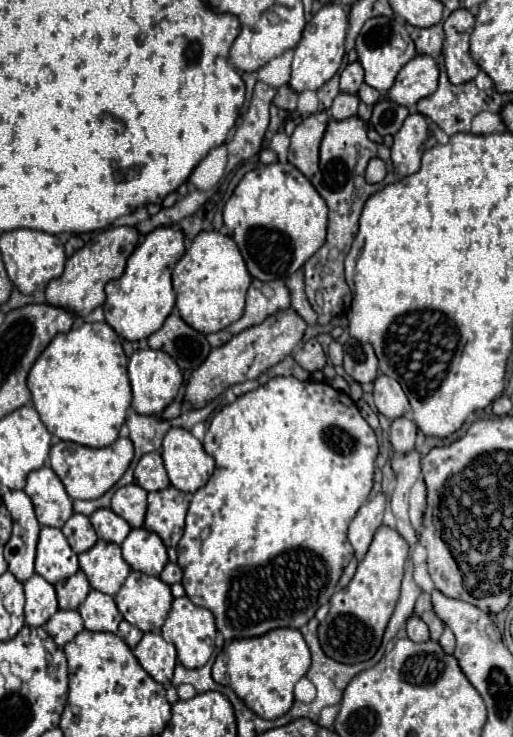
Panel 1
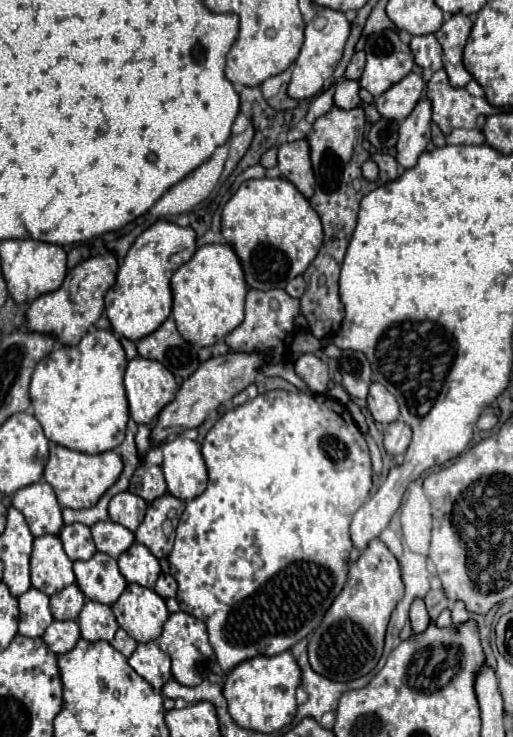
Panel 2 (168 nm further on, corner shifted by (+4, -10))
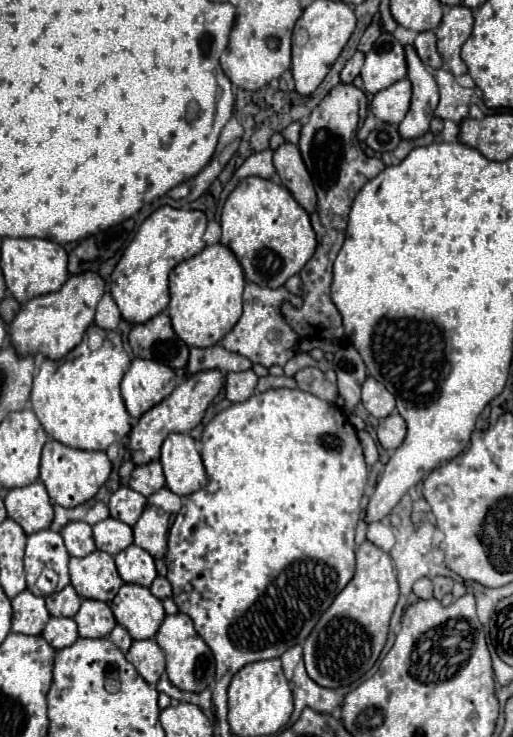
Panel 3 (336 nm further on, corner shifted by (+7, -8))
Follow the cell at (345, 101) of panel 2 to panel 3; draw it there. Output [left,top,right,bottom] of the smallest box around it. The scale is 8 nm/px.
[340,52,364,84]

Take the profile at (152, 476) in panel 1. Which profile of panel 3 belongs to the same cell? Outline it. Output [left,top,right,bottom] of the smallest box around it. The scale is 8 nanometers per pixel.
[128,462,166,498]

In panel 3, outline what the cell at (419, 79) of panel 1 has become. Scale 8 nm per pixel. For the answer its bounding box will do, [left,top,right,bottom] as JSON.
[370,78,412,124]

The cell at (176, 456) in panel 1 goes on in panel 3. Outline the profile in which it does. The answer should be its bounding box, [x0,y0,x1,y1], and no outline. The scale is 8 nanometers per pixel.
[160,434,206,496]

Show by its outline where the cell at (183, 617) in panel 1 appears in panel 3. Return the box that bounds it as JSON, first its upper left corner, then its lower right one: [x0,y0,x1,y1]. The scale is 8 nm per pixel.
[156,612,214,692]

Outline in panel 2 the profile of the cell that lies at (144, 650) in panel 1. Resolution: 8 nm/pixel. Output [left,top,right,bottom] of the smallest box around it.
[129,642,171,690]

